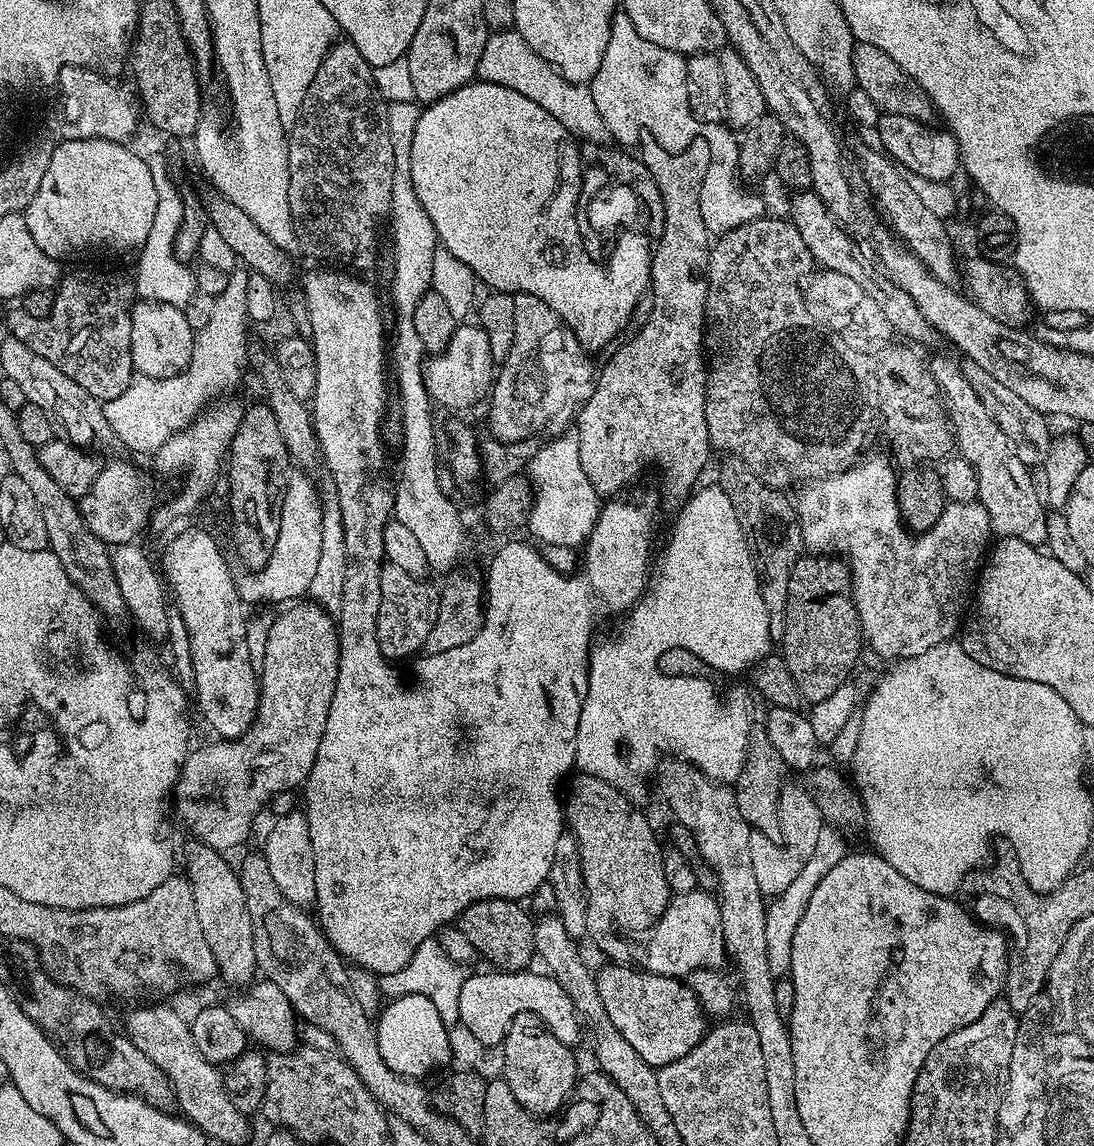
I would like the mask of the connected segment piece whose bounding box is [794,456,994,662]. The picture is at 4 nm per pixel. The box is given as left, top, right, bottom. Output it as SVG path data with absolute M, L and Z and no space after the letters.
M880 456L866 460L837 476L817 479L813 488L801 487L794 507L805 549L812 554L835 554L848 565L852 577L850 595L856 603L867 647L869 644L878 655L892 660L888 662L899 662L926 654L930 646L938 646L957 635L974 581L990 548L988 539L992 540L994 533L986 510L976 500L970 500L965 504L945 503L938 522L930 530L913 535L900 518L896 501L898 472L892 469L893 461Z

